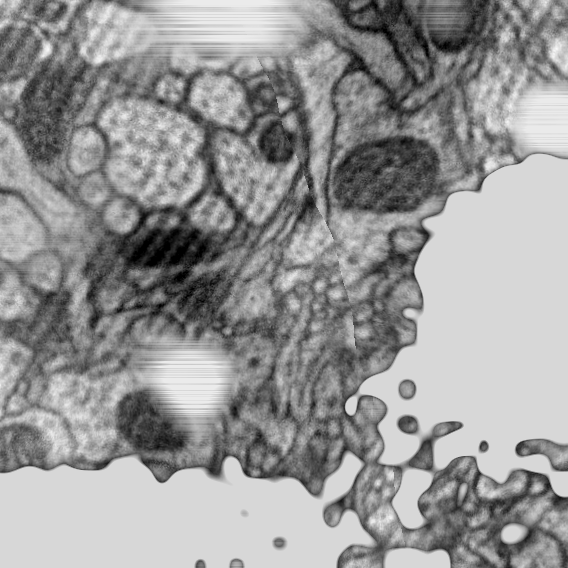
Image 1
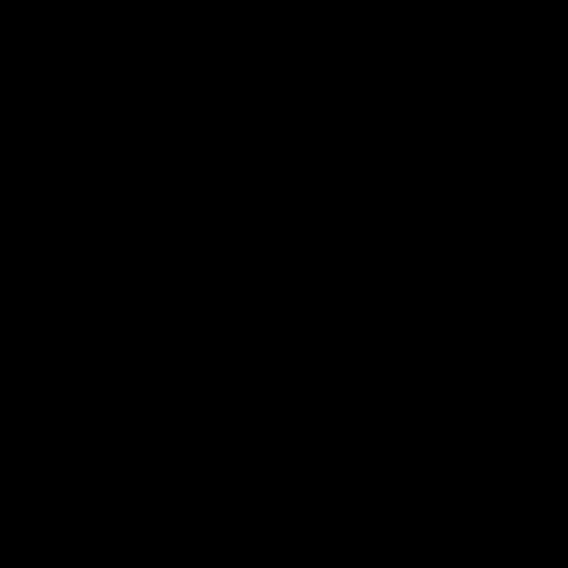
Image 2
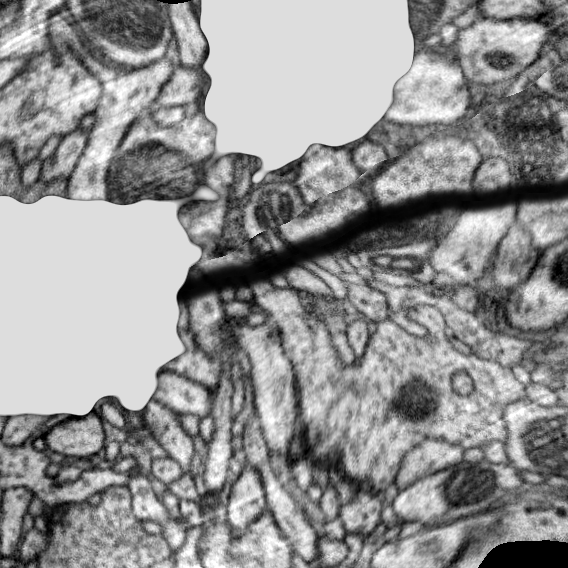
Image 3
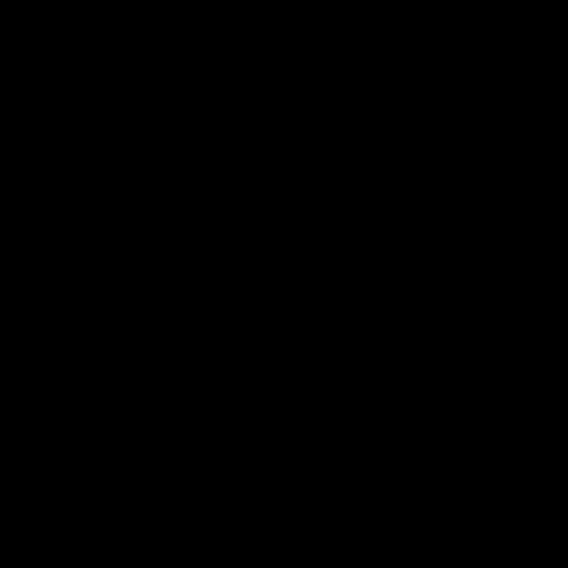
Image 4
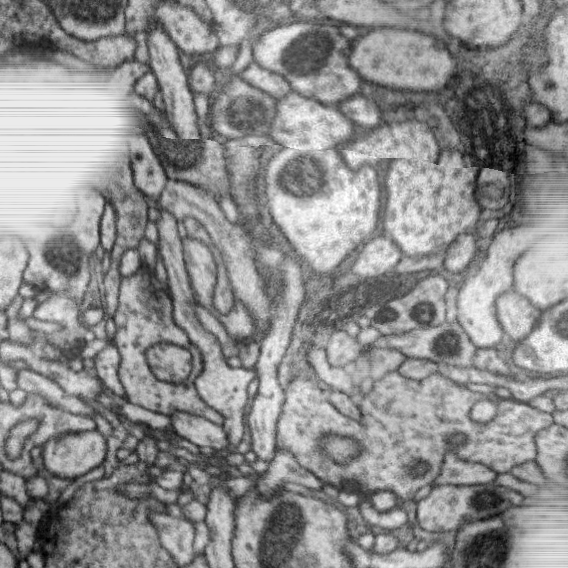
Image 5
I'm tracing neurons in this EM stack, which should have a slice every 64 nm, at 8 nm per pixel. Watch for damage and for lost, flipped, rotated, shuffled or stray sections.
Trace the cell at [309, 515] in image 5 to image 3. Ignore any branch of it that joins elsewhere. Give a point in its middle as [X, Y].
[266, 553]

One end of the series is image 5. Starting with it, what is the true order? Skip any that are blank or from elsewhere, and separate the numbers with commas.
5, 3, 1

